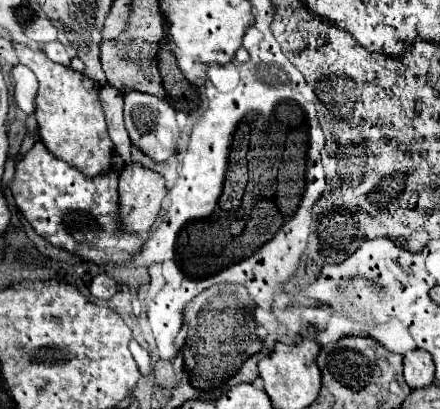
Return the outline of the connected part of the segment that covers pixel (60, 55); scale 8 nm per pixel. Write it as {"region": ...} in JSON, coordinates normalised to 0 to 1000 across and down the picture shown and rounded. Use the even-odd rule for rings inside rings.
{"region":[[[136,100],[105,105],[95,120],[100,120],[100,130],[105,130],[118,149],[132,149],[132,154],[141,154],[141,159],[159,159],[159,134],[150,130],[150,120],[145,120],[145,110],[141,110]]]}

